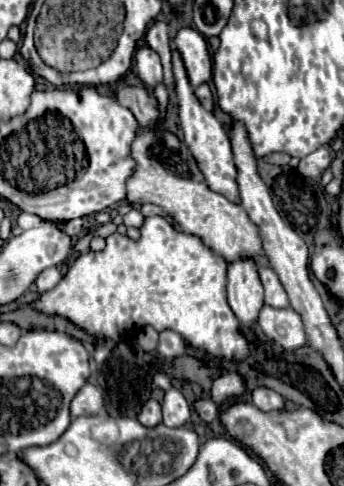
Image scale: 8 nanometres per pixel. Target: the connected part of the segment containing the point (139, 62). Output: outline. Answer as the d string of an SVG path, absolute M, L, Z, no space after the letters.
M149 47L136 49L135 73L148 88L152 89L163 81L163 68L158 53Z

